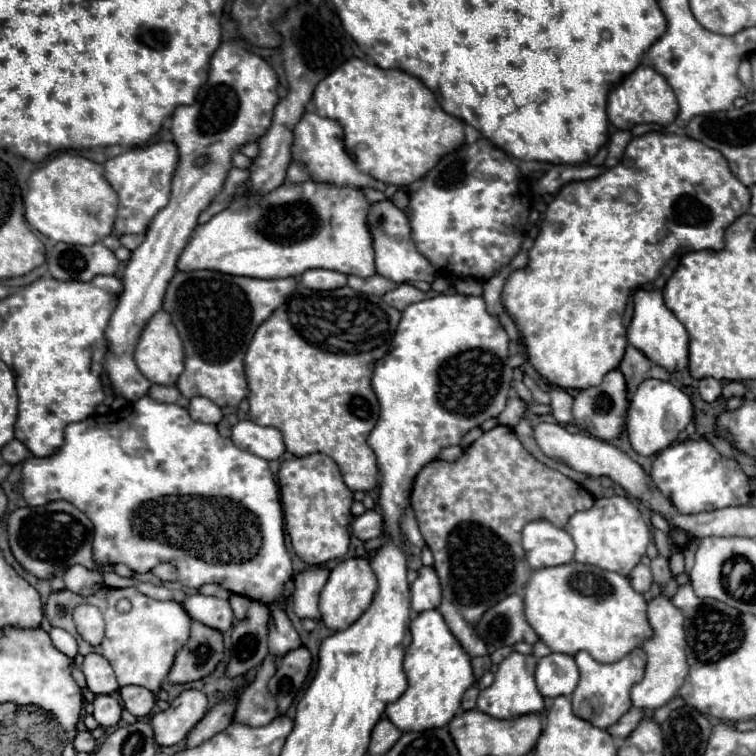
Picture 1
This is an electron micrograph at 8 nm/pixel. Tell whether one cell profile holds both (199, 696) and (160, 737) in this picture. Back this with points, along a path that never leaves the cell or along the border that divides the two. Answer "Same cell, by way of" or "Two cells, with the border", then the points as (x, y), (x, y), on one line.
Same cell, by way of (197, 707), (181, 730)

